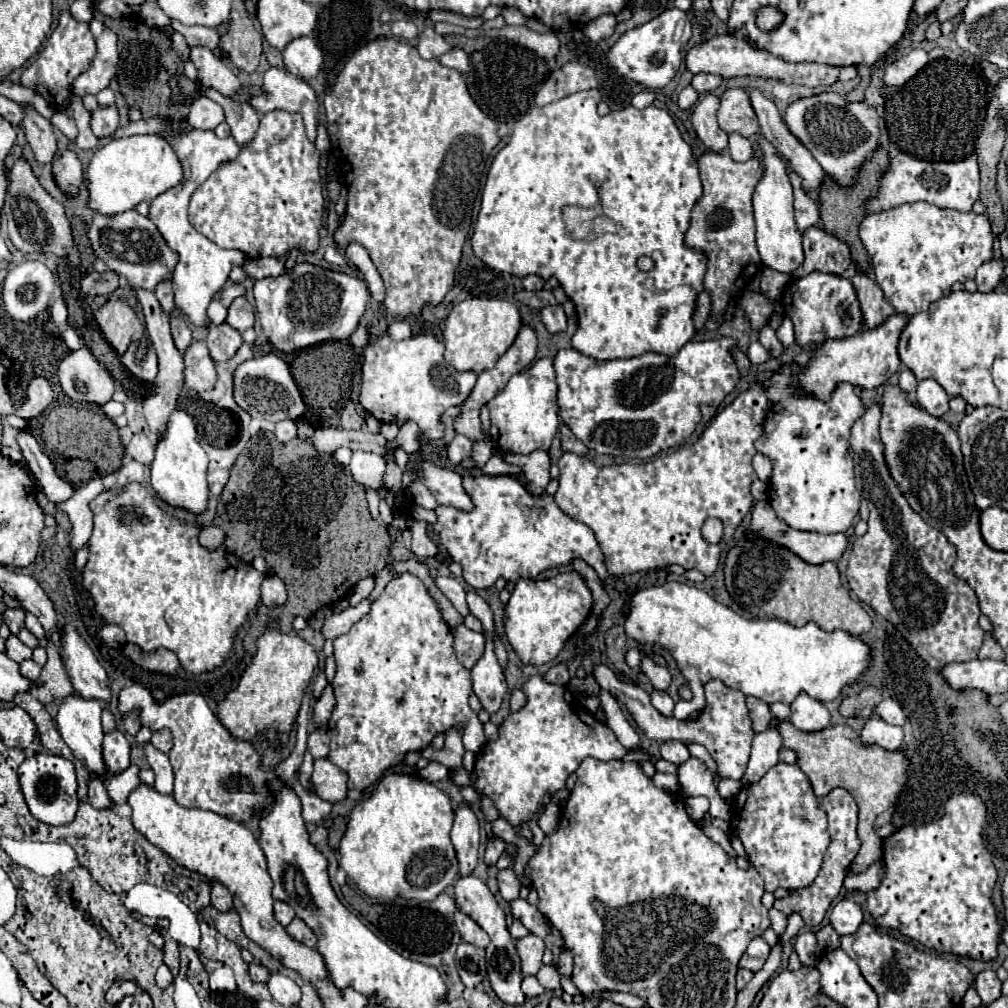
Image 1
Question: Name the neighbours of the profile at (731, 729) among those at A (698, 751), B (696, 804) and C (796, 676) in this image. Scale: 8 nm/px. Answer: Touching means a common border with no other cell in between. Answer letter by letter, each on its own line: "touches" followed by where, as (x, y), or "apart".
A: touches (710, 755)
B: apart
C: touches (725, 684)

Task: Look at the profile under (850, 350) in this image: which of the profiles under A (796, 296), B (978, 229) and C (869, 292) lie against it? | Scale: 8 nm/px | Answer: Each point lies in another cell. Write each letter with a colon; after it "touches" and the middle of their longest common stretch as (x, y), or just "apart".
A: touches (838, 338)
B: touches (903, 313)
C: touches (880, 324)

